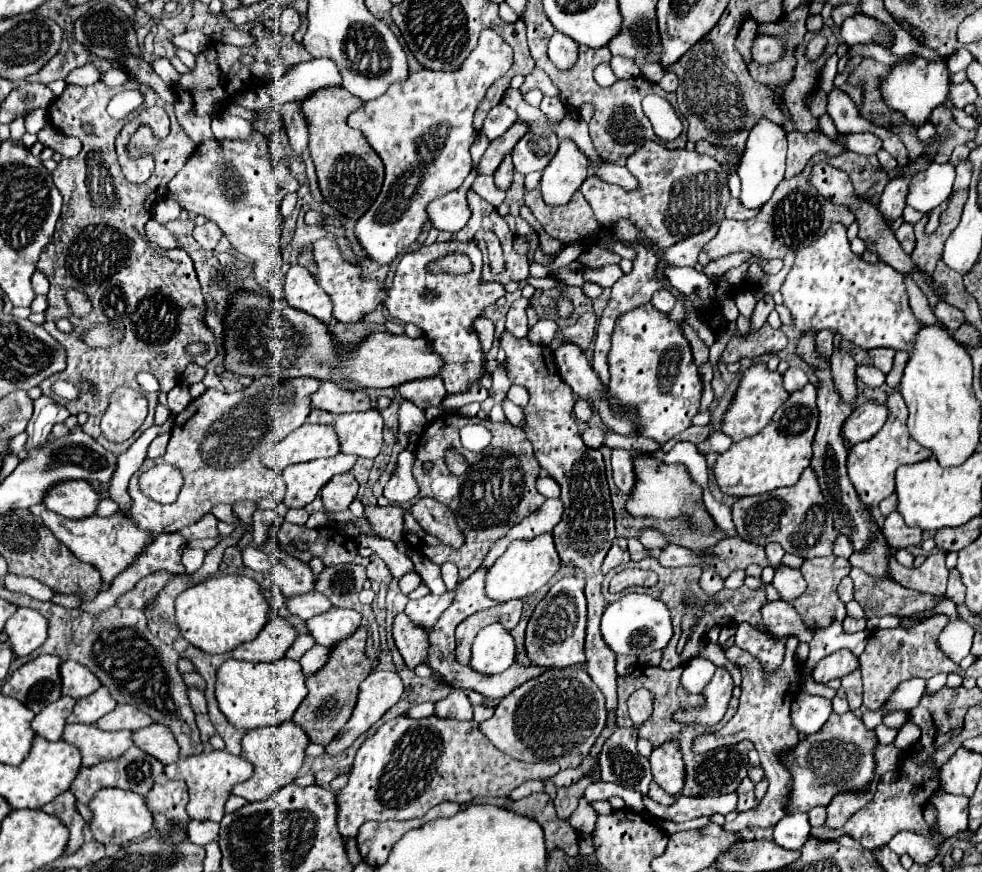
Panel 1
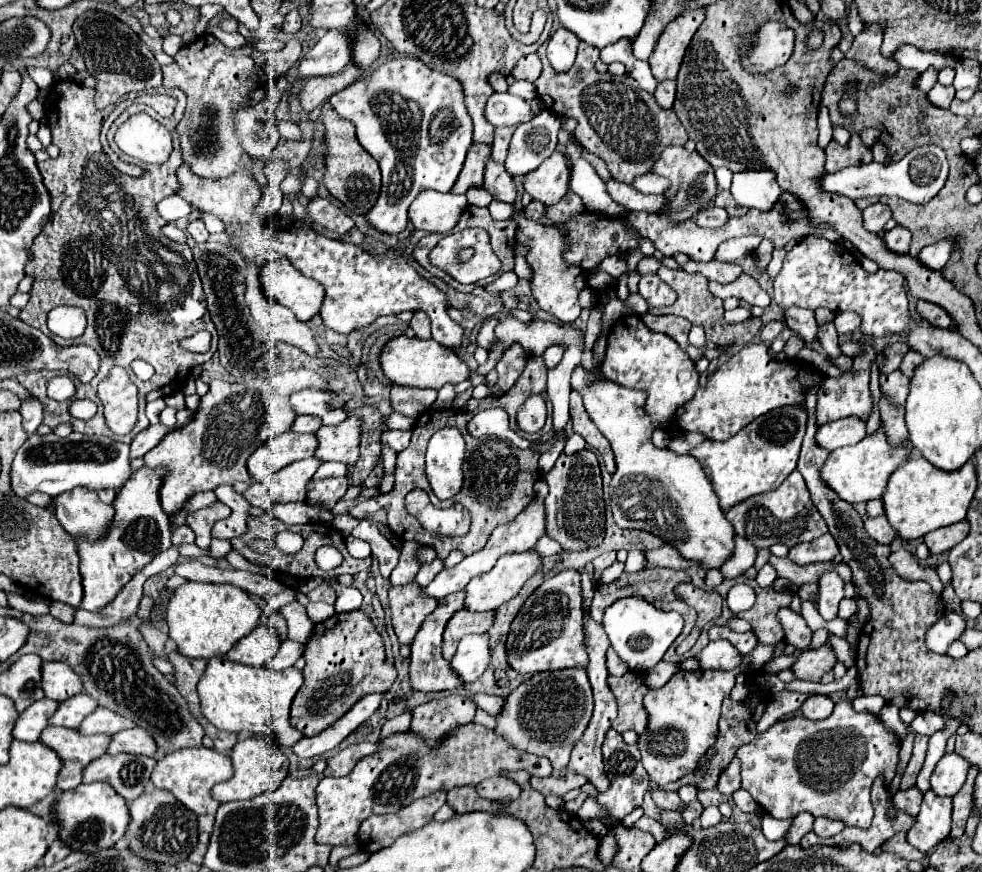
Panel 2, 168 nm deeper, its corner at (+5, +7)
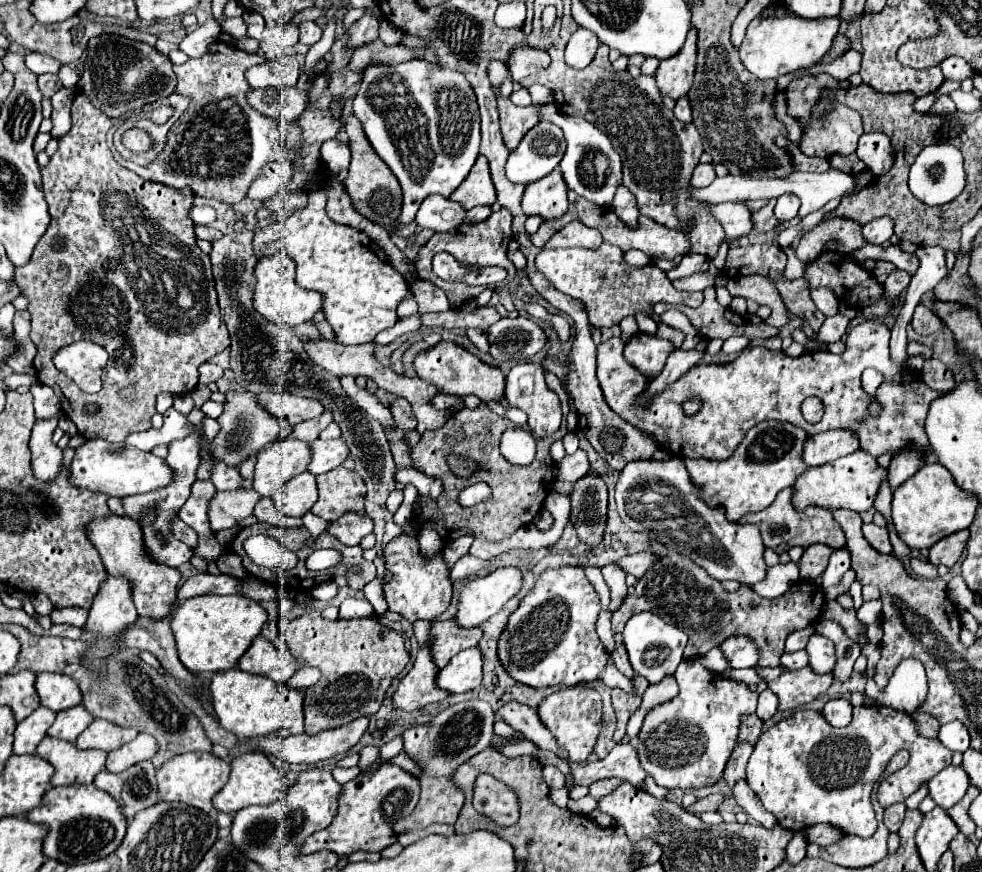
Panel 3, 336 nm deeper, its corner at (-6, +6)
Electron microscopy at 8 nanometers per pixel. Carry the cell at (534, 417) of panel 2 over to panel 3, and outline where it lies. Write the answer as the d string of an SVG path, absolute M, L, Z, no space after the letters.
M525 362L525 364L515 364L509 374L507 374L507 386L505 386L505 398L513 408L523 410L529 416L529 428L537 438L551 436L553 432L559 430L561 424L561 408L559 408L559 398L555 392L551 392L545 384L545 368L541 364Z

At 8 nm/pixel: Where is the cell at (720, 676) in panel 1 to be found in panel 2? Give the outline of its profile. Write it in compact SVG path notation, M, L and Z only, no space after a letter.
M758 645L734 671L678 671L664 687L654 689L644 697L644 707L648 709L650 721L646 733L638 737L638 747L644 769L648 771L652 783L662 787L696 769L698 759L704 757L706 749L714 743L718 733L720 705L722 699L730 695L736 675L762 667L764 661L772 657L772 649L772 645Z

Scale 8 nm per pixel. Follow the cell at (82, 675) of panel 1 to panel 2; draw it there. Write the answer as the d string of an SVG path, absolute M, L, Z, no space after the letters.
M48 661L42 665L42 689L48 699L62 703L72 695L82 693L84 685L82 679L66 663Z

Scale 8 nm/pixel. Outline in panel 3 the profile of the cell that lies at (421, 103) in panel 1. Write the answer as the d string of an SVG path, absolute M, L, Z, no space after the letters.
M411 60L395 66L367 66L353 100L353 112L379 154L403 188L401 222L409 224L429 194L451 196L473 168L481 130L477 96L467 78L427 60Z

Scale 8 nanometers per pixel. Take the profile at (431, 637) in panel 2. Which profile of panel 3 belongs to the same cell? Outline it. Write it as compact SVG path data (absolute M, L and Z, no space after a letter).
M425 644L421 646L409 674L399 682L393 694L393 708L411 712L431 702L445 700L449 694L443 694L443 690L435 690L435 674L437 674L437 668L431 662L431 650Z

